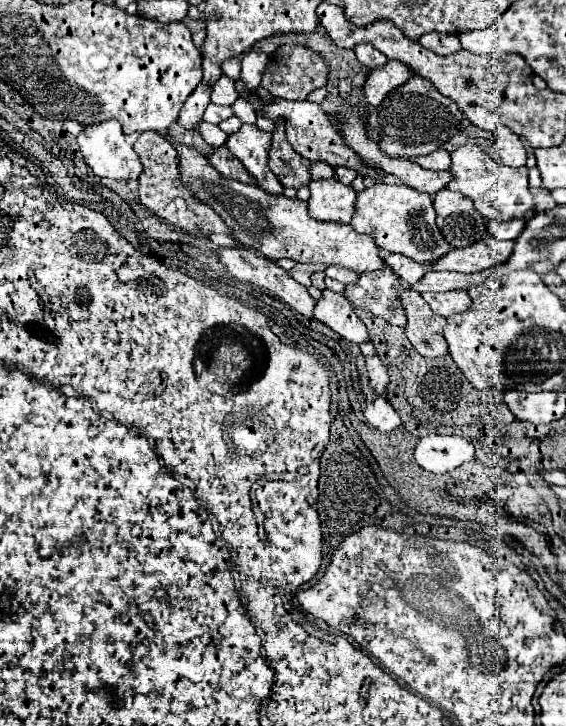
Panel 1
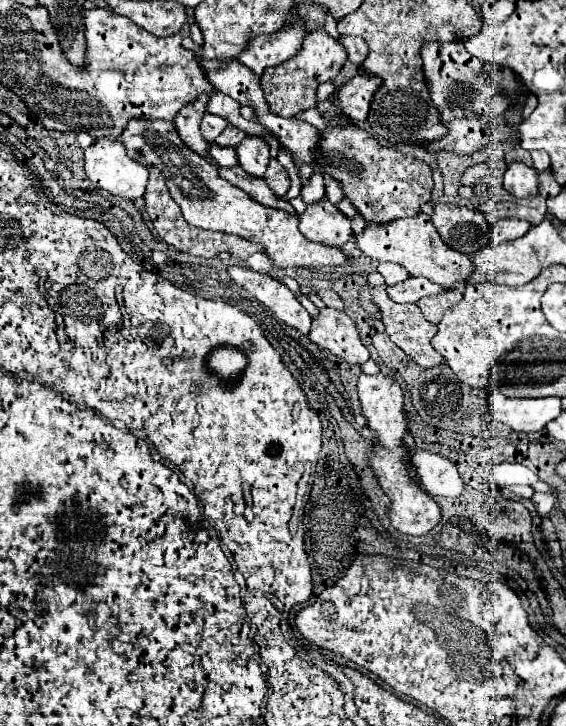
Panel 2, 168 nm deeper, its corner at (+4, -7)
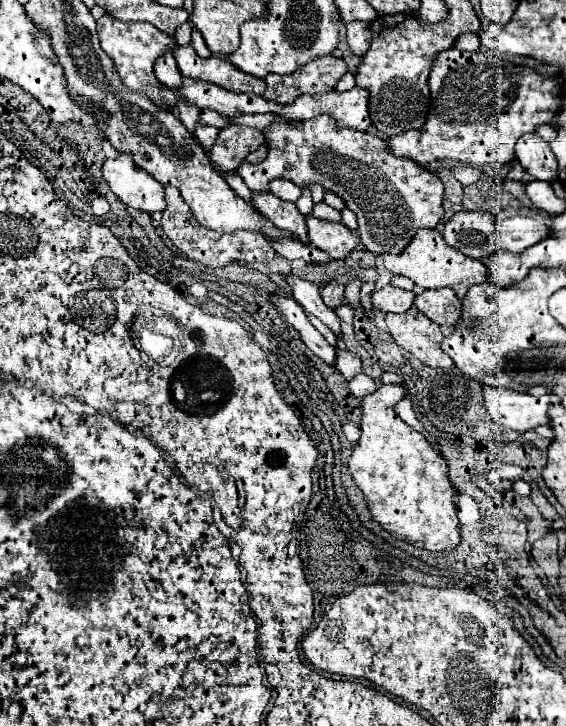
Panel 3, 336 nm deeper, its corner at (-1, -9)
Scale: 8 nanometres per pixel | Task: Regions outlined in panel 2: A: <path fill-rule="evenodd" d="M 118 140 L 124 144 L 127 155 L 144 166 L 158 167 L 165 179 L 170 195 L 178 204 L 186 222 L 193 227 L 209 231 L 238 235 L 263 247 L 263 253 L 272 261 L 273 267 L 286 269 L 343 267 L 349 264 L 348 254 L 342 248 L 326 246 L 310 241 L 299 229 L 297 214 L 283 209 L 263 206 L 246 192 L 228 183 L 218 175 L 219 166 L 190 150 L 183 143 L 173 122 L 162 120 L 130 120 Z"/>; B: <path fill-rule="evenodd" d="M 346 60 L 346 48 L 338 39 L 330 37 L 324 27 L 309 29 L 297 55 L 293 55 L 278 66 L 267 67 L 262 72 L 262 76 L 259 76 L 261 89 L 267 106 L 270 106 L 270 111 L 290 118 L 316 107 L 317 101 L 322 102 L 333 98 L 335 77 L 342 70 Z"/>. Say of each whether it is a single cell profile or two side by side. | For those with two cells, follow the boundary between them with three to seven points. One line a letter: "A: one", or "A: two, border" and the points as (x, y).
A: one
B: two, border (333, 81), (324, 81), (316, 88), (316, 101)

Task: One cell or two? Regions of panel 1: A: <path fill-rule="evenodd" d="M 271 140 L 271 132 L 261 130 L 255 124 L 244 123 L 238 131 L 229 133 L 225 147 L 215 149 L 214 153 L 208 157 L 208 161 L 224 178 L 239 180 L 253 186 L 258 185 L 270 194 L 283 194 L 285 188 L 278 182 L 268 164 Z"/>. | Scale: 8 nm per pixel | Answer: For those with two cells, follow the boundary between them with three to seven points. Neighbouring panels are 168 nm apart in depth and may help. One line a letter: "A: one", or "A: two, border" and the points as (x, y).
A: two, border (225, 147), (245, 167), (257, 184)

